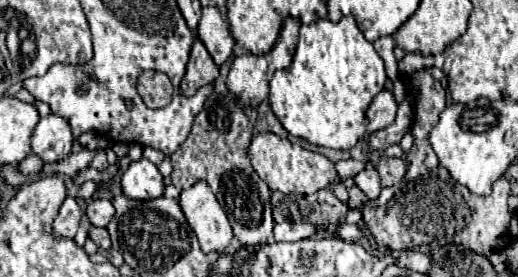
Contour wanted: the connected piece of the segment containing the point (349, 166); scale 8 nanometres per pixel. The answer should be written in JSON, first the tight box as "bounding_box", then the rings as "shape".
{"bounding_box":[336,160,374,180],"shape":[[[340,160],[338,164],[336,164],[336,172],[338,172],[338,176],[342,178],[342,180],[346,180],[346,178],[354,178],[358,172],[362,172],[362,170],[366,170],[366,168],[370,168],[370,166],[374,166],[374,162],[370,160],[370,162],[358,162],[358,160]]]}

